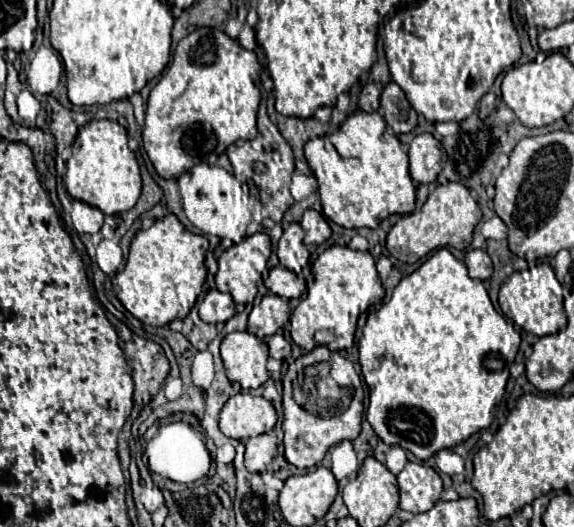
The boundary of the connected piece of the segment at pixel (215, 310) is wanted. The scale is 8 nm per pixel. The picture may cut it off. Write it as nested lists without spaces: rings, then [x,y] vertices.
[[[211,290],[199,304],[199,316],[207,324],[227,322],[235,314],[235,302],[227,292]]]

